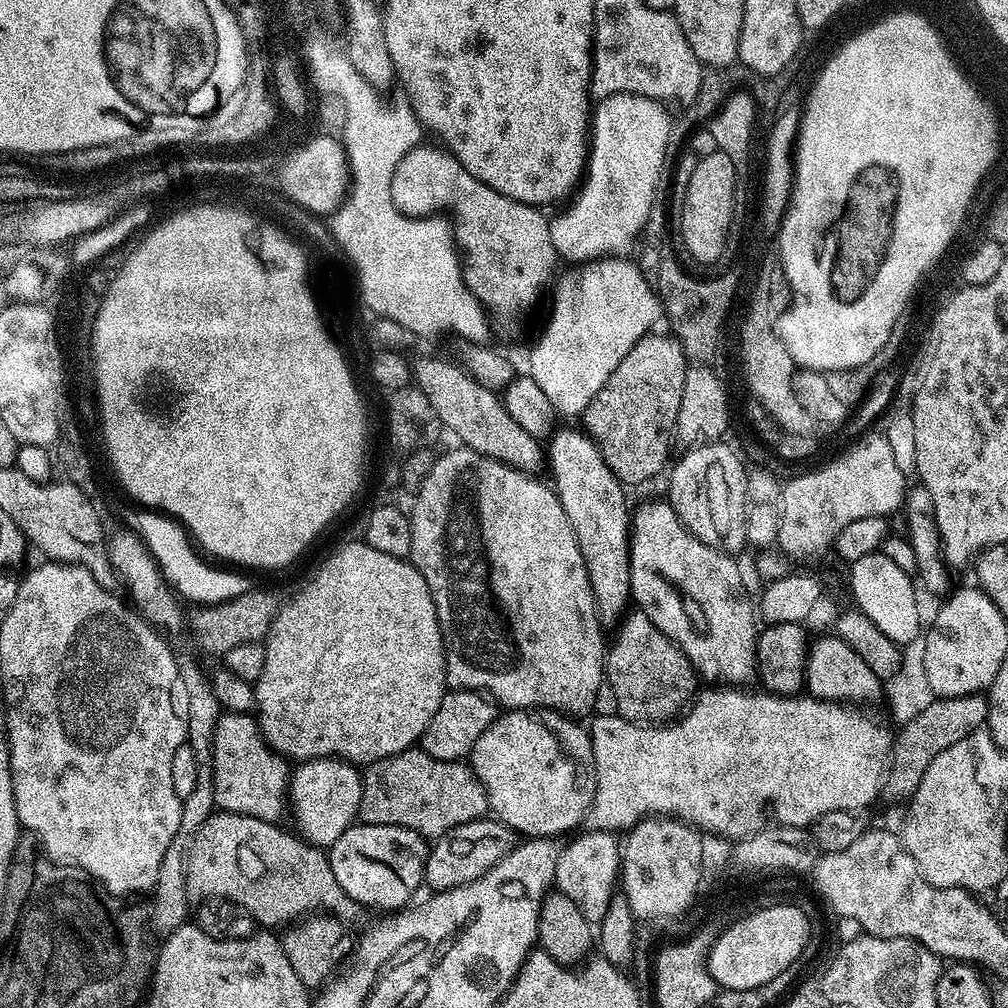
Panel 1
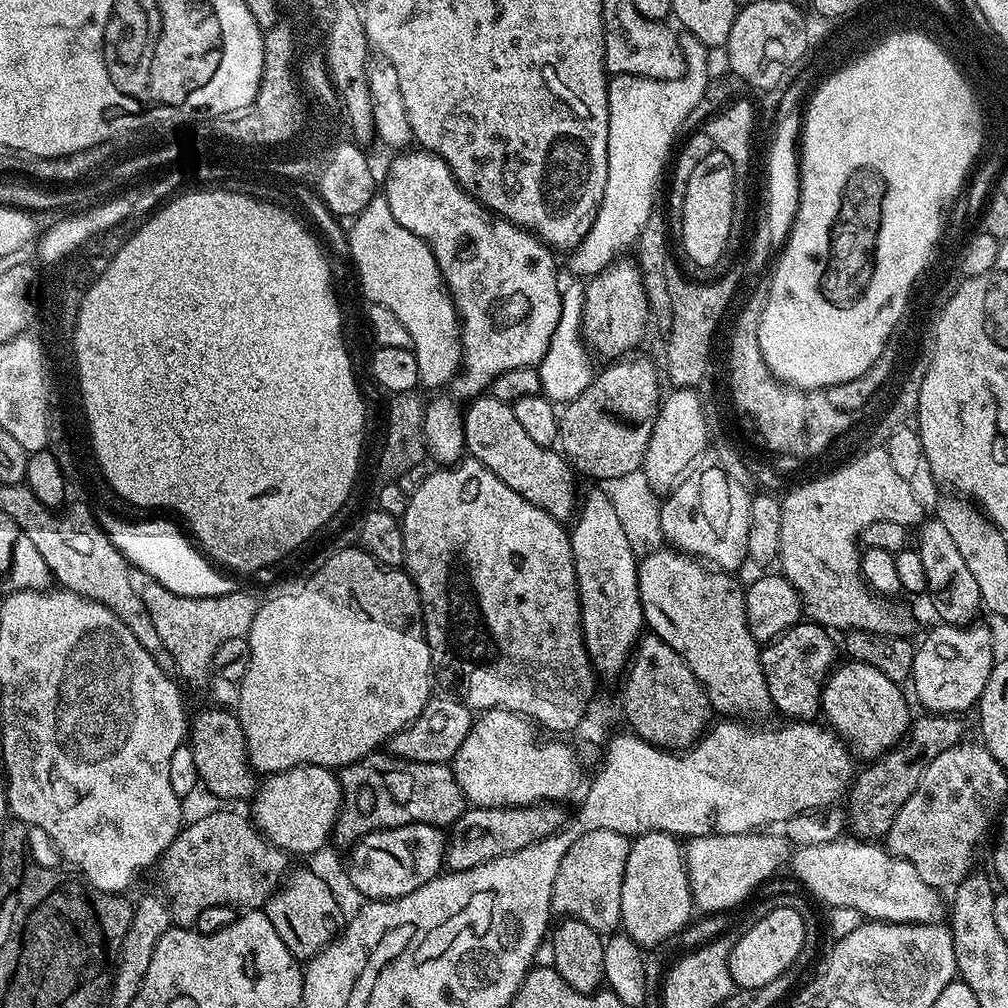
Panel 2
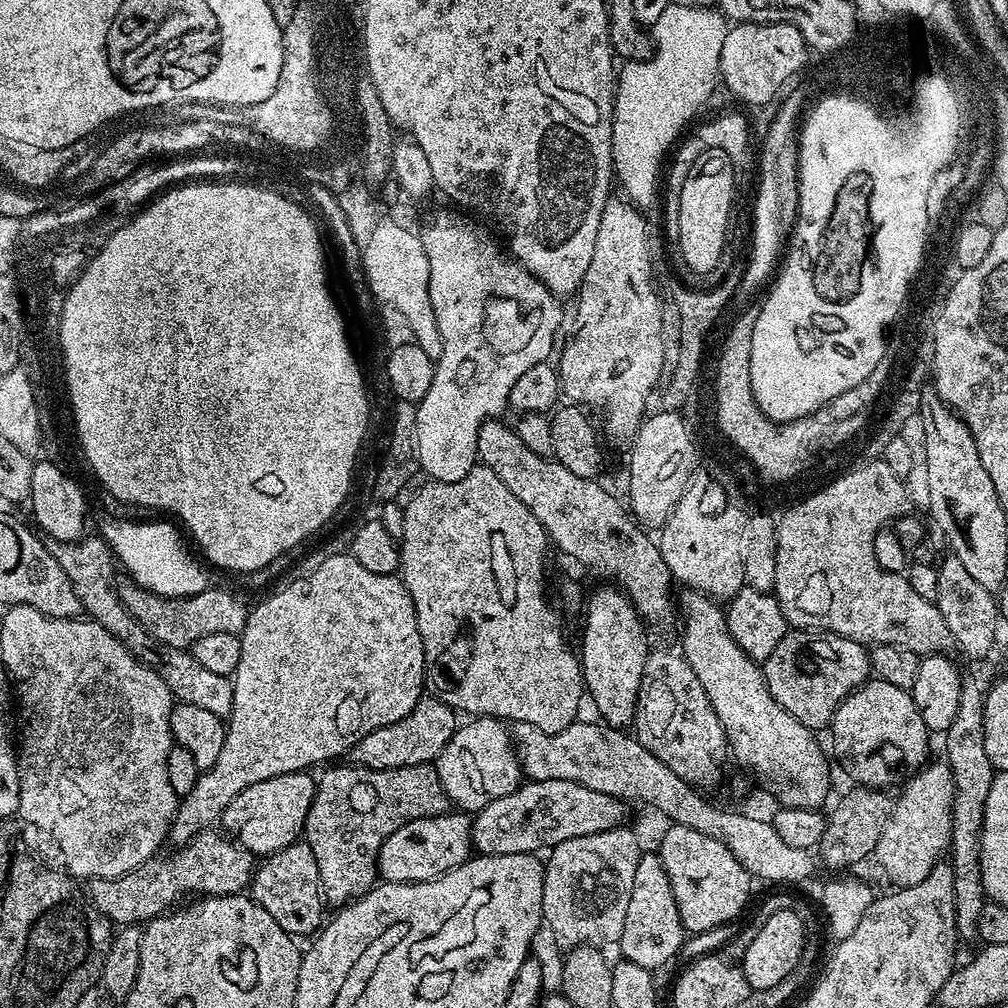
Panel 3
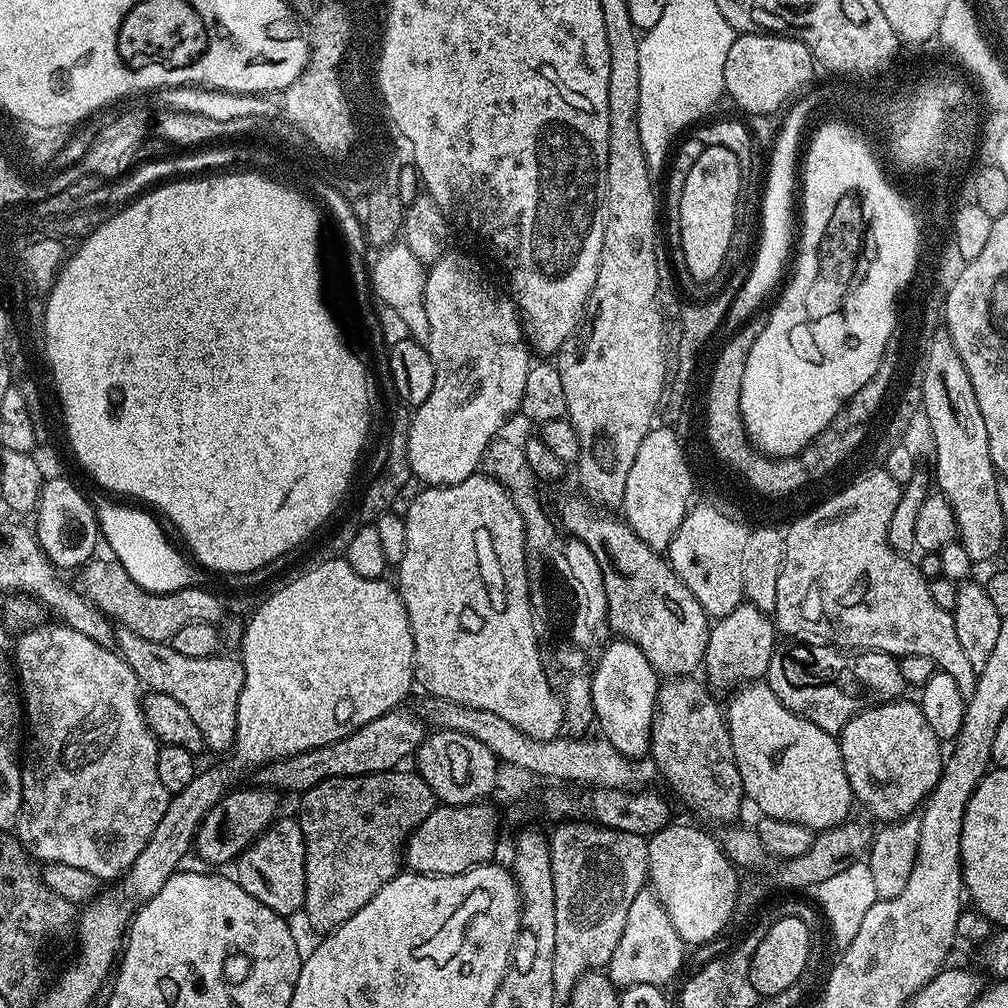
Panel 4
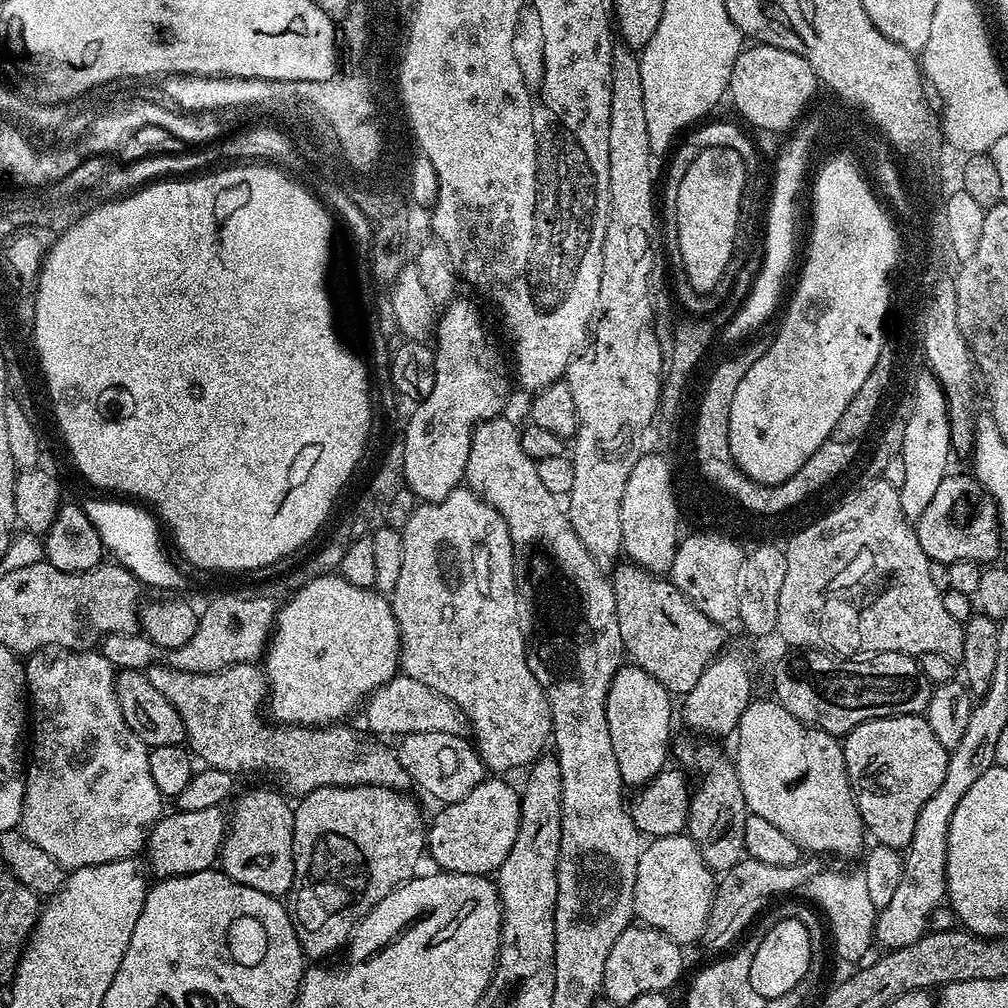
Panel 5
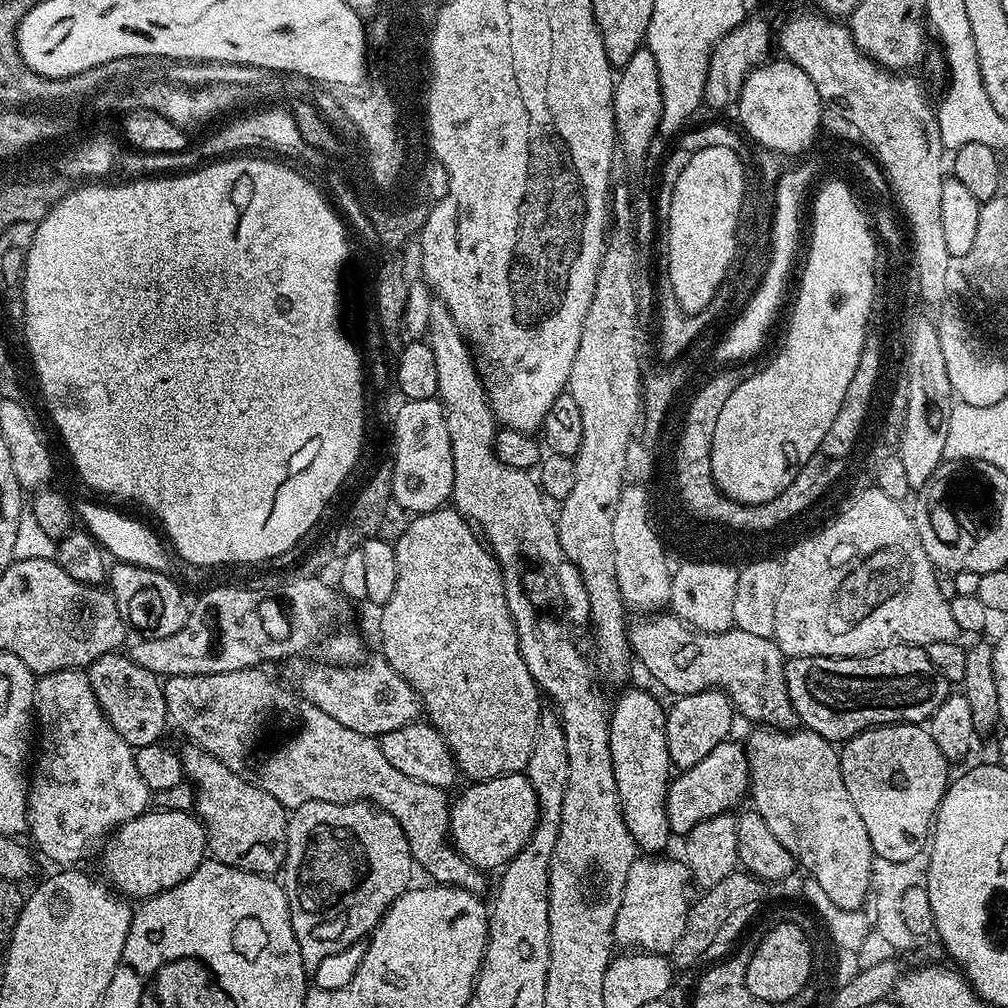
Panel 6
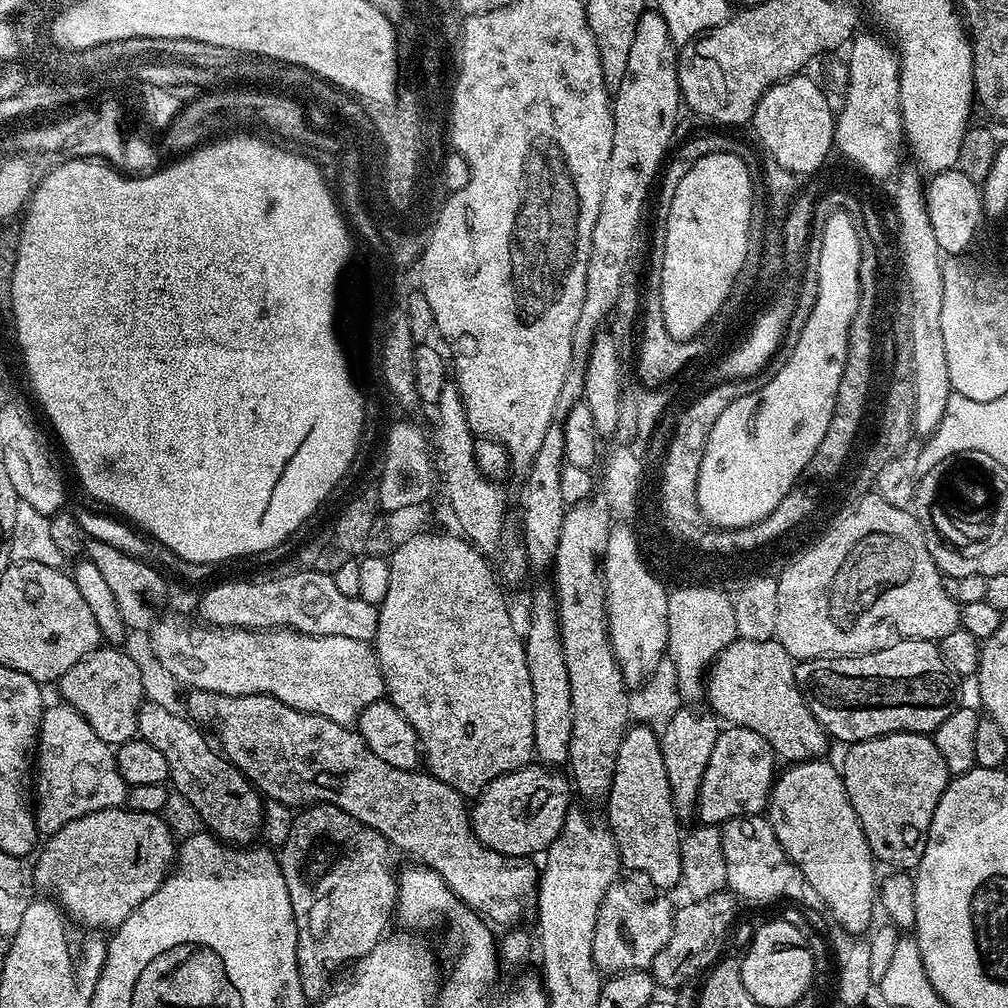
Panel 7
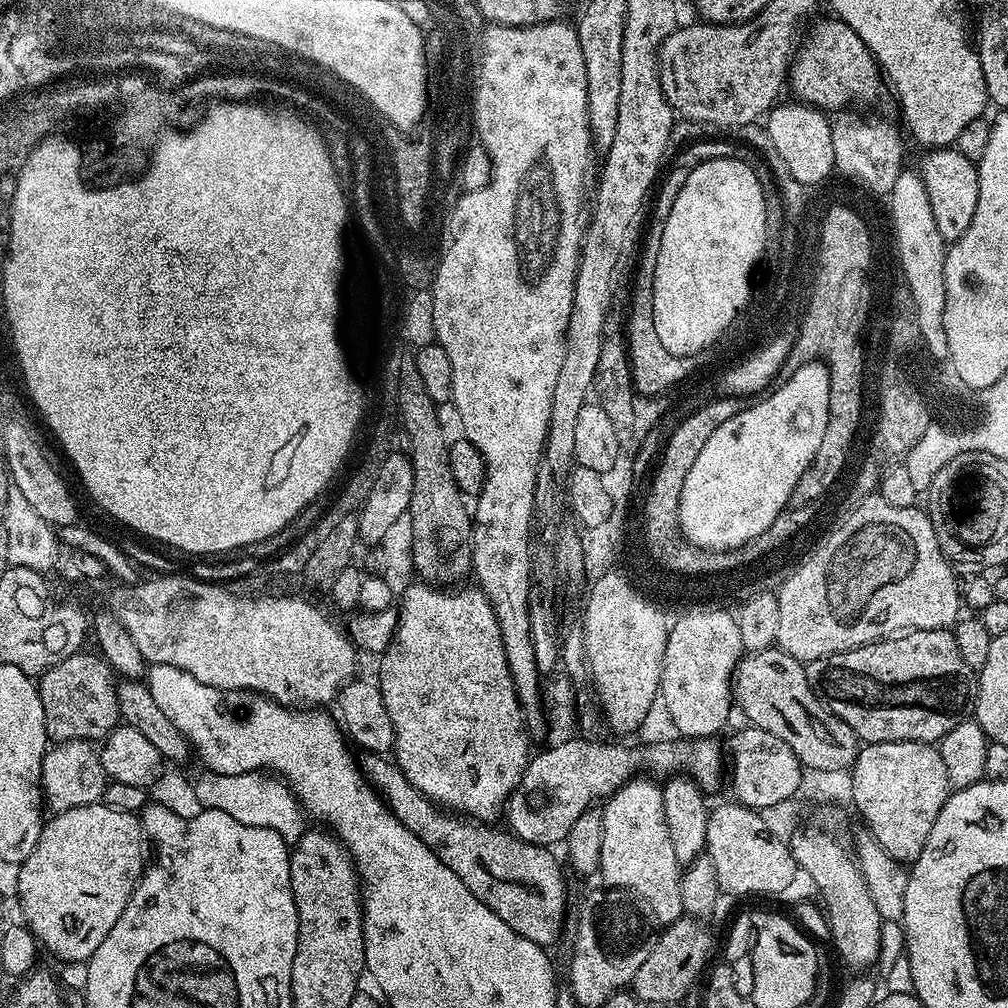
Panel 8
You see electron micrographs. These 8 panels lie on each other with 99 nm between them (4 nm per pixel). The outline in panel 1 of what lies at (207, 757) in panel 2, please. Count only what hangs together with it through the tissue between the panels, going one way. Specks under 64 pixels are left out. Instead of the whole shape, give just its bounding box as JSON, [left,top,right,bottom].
[214,712,290,824]

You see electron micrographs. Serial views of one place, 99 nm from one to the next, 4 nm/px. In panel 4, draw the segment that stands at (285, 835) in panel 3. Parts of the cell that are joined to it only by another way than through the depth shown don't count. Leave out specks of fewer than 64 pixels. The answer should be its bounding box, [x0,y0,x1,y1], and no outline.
[194,786,280,865]

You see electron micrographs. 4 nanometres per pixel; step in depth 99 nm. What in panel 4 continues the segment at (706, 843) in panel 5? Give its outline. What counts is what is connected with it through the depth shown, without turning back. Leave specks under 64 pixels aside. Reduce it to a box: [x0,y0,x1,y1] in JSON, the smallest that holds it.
[650,676,746,826]

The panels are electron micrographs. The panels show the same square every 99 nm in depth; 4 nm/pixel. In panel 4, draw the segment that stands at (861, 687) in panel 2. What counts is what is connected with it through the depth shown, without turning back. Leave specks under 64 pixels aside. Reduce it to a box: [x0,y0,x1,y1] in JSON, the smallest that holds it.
[838,698,946,822]

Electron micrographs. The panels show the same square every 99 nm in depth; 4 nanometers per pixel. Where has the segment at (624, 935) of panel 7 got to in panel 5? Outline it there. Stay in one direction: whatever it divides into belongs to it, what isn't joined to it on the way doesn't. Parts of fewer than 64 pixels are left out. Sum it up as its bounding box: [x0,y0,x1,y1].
[632,836,718,946]

